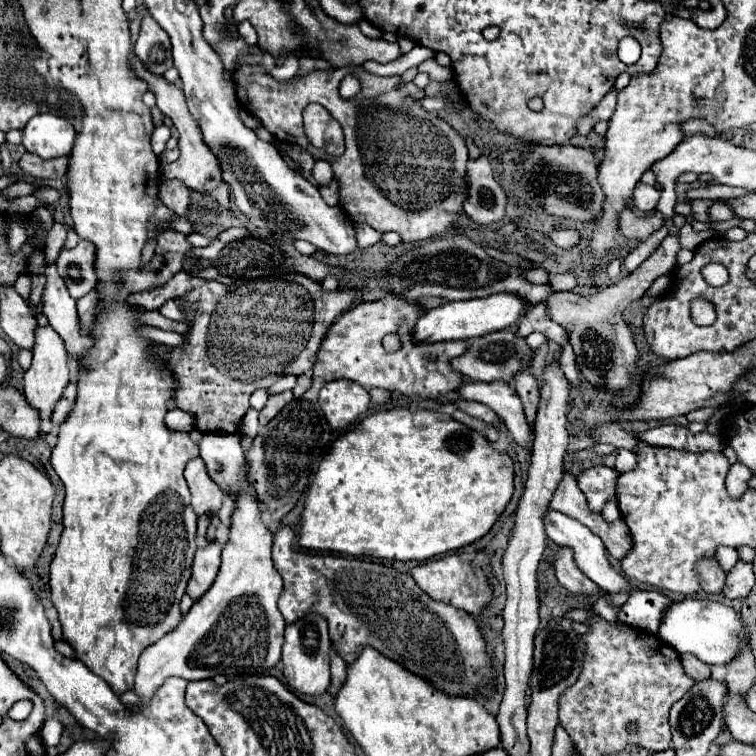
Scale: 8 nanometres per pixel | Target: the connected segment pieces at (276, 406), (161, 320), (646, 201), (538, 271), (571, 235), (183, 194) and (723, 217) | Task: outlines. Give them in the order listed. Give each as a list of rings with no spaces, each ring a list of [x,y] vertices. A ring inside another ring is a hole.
[[[284,391],[284,393],[280,393],[280,395],[268,397],[264,409],[260,411],[260,425],[266,425],[270,419],[274,419],[274,417],[280,413],[280,409],[282,409],[286,403],[292,401],[292,397],[294,397],[292,391]]]
[[[158,310],[141,313],[138,322],[144,325],[180,334],[185,334],[189,330],[189,326],[185,322],[170,320],[161,315]]]
[[[638,183],[638,187],[634,189],[634,205],[640,211],[652,211],[652,209],[656,209],[658,199],[660,199],[660,191],[656,187]]]
[[[541,267],[532,269],[526,272],[525,275],[526,275],[526,280],[530,281],[530,283],[534,283],[536,285],[549,283],[548,275],[546,271]]]
[[[554,229],[548,233],[548,239],[560,249],[574,249],[580,243],[582,235],[576,229]]]
[[[162,179],[158,187],[160,201],[176,215],[186,215],[190,205],[190,189],[178,179]]]
[[[716,201],[716,203],[710,207],[708,217],[710,217],[710,221],[718,223],[718,221],[728,221],[728,219],[732,219],[734,213],[732,213],[732,209],[730,209],[724,201]]]

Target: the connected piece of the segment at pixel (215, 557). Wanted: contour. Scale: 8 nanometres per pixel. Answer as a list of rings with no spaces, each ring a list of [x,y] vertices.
[[[216,541],[206,543],[206,547],[196,551],[194,565],[192,565],[192,577],[186,589],[186,593],[194,601],[200,599],[206,593],[206,589],[210,589],[210,585],[214,583],[216,573],[220,569],[220,551],[222,551],[222,545]]]

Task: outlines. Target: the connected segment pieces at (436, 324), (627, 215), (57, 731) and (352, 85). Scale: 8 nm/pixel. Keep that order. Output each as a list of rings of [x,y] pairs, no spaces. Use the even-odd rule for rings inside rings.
[[[498,293],[484,299],[470,299],[470,301],[452,301],[442,303],[426,313],[422,313],[414,325],[412,337],[418,343],[438,343],[438,341],[458,341],[458,339],[472,339],[478,335],[486,335],[490,331],[502,331],[524,317],[530,307],[518,297],[510,293]]]
[[[624,209],[622,213],[618,213],[618,231],[626,237],[626,239],[634,239],[634,241],[644,241],[648,239],[656,229],[660,229],[664,225],[664,219],[660,211],[654,211],[650,219],[640,219],[636,217],[630,209]]]
[[[46,719],[42,729],[40,729],[40,739],[46,747],[56,747],[60,743],[60,735],[62,735],[62,723],[56,719]]]
[[[348,75],[348,77],[342,81],[342,85],[340,85],[340,95],[342,95],[344,99],[354,97],[358,91],[360,91],[360,81],[356,79],[356,75]]]

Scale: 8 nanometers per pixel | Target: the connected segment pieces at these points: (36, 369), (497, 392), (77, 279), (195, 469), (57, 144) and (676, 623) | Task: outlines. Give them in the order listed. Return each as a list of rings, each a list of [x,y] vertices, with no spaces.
[[[50,325],[38,327],[36,329],[36,345],[34,345],[32,365],[24,373],[24,395],[26,395],[28,403],[40,413],[40,419],[42,419],[40,435],[48,435],[48,433],[54,431],[54,425],[50,423],[50,417],[54,413],[54,405],[60,401],[68,383],[70,383],[68,355],[66,355],[66,349],[62,347],[62,339],[58,337],[58,333]]]
[[[498,379],[492,383],[466,383],[458,389],[460,397],[470,401],[480,401],[494,409],[498,417],[504,421],[512,437],[524,447],[530,439],[530,427],[524,415],[524,407],[516,391],[510,387],[510,383]]]
[[[80,241],[74,249],[60,251],[56,267],[74,299],[84,297],[98,285],[94,261],[96,261],[96,247],[90,241]]]
[[[200,457],[192,459],[186,465],[184,477],[186,477],[190,493],[192,493],[192,507],[196,509],[198,515],[204,515],[206,511],[218,511],[222,507],[224,495],[222,495],[220,487],[210,479],[206,465],[202,463]]]
[[[40,113],[22,129],[22,145],[42,159],[70,155],[76,131],[70,121],[50,113]]]
[[[688,597],[682,601],[674,601],[662,615],[658,635],[674,647],[678,653],[694,653],[700,661],[708,665],[724,665],[740,651],[740,637],[748,637],[748,631],[740,619],[740,615],[722,603]]]

